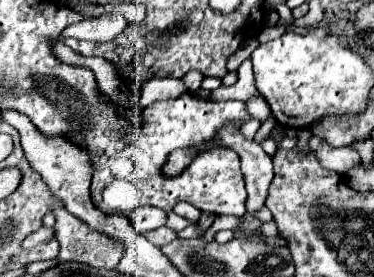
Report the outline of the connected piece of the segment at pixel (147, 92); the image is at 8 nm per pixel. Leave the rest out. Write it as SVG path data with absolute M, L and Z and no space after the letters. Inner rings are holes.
M152 78L144 84L140 94L140 106L148 106L156 100L174 99L186 92L186 86L181 79L175 78Z

